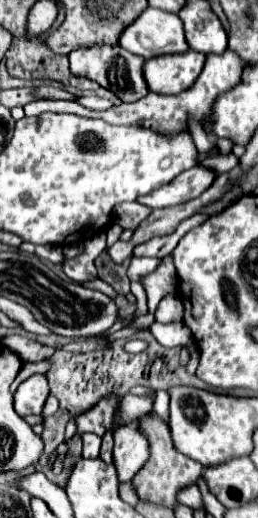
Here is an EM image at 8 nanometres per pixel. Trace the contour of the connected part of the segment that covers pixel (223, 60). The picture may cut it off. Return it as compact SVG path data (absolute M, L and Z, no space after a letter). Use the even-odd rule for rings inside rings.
M228 49L226 55L208 55L206 57L204 71L200 73L200 79L196 79L194 87L188 89L188 91L182 91L176 97L148 93L144 99L140 99L136 103L120 103L120 105L114 105L108 111L88 111L88 109L84 109L82 105L78 105L74 101L36 99L36 101L30 101L28 105L24 105L24 111L26 111L26 115L42 115L46 111L52 111L52 113L76 113L76 115L84 115L84 117L100 117L100 119L104 119L104 121L108 121L112 125L128 125L128 123L134 123L134 125L140 125L140 127L150 129L150 131L154 131L158 135L172 137L172 135L180 135L180 133L190 131L188 129L188 121L190 119L194 119L200 125L204 125L212 117L212 107L214 107L214 101L218 99L218 95L224 93L224 91L234 89L240 83L240 79L242 79L240 61Z

